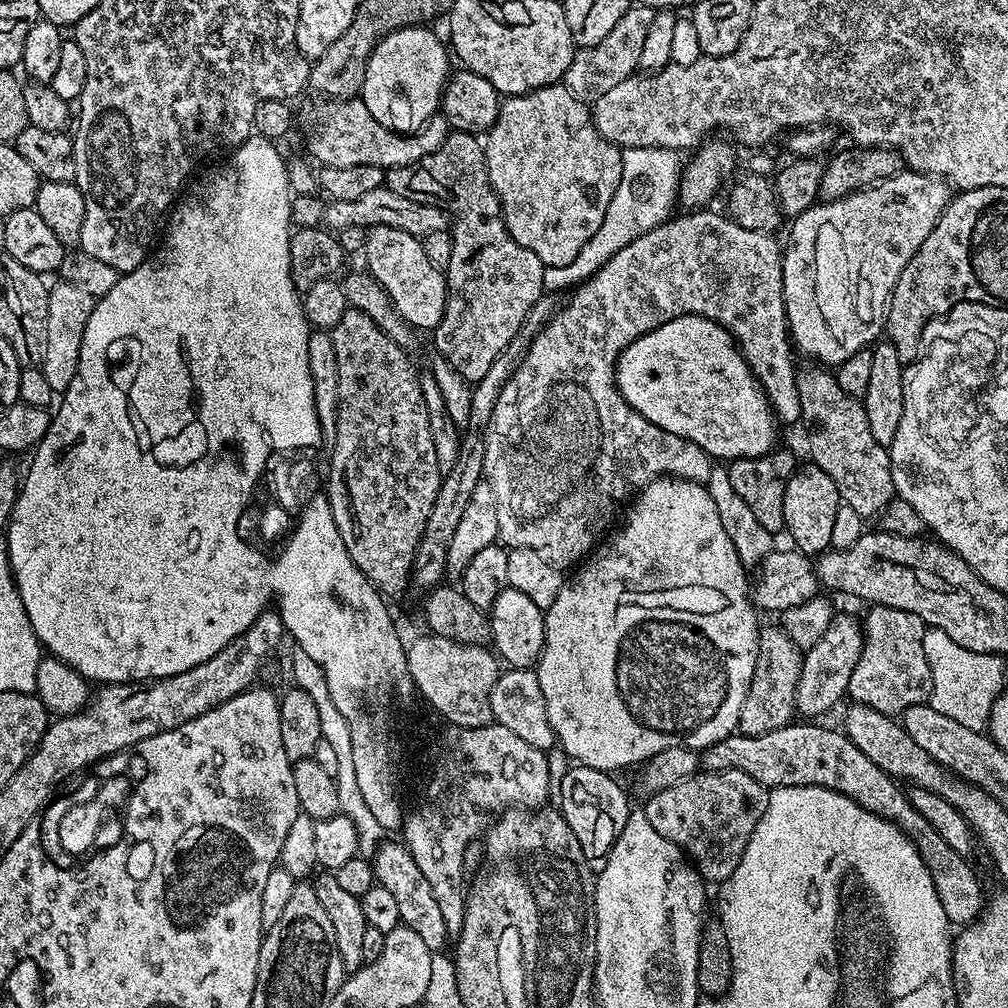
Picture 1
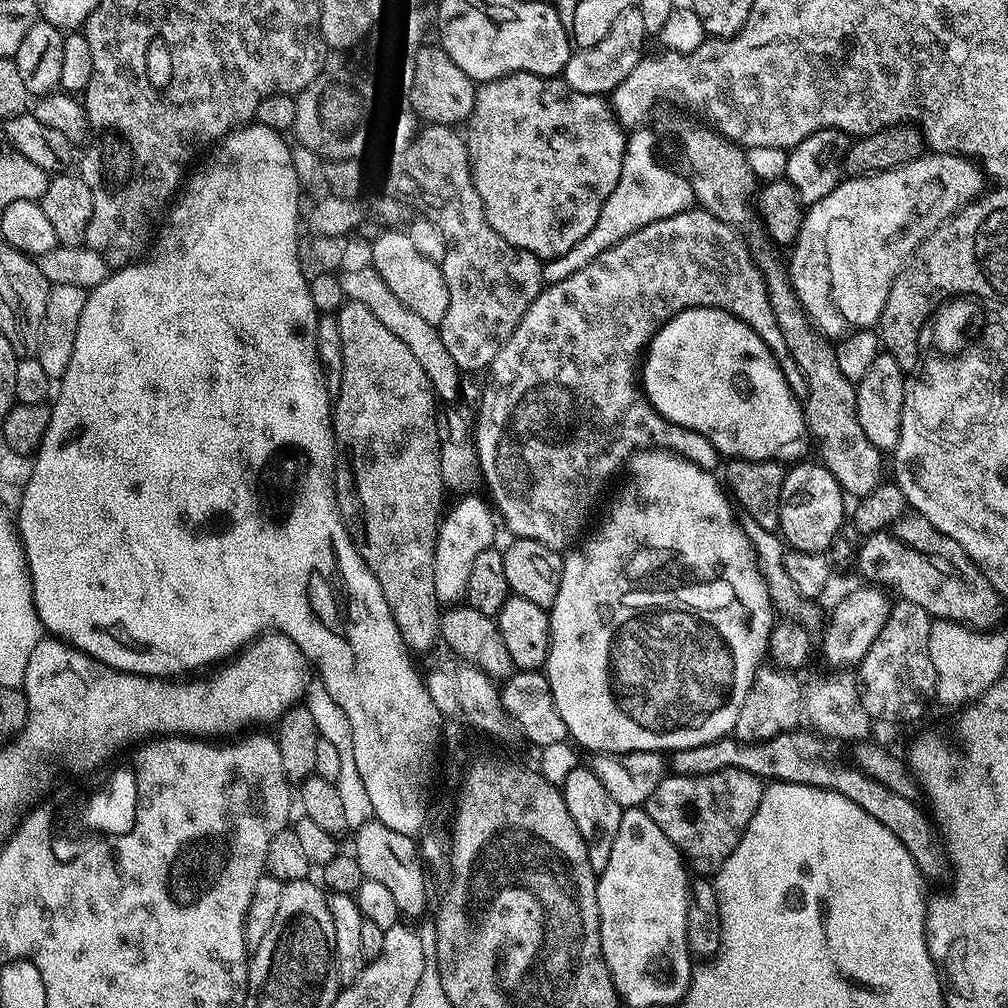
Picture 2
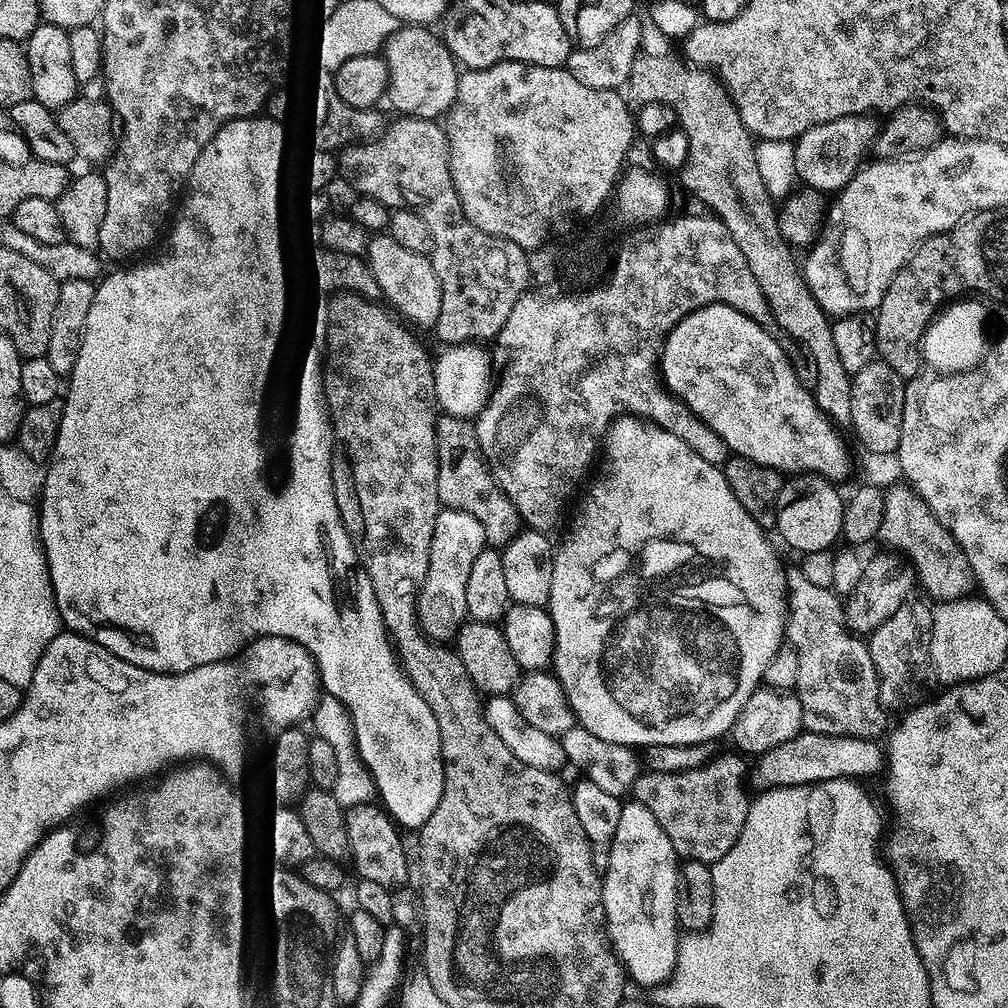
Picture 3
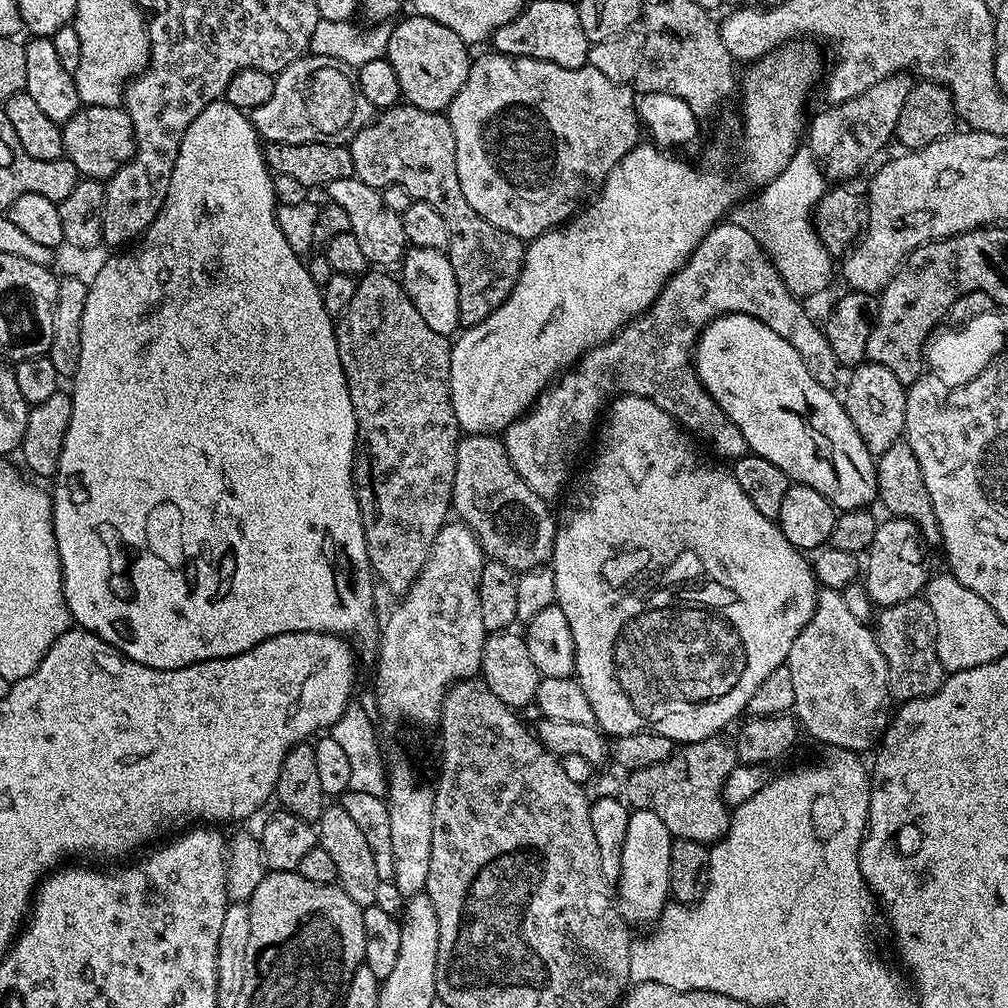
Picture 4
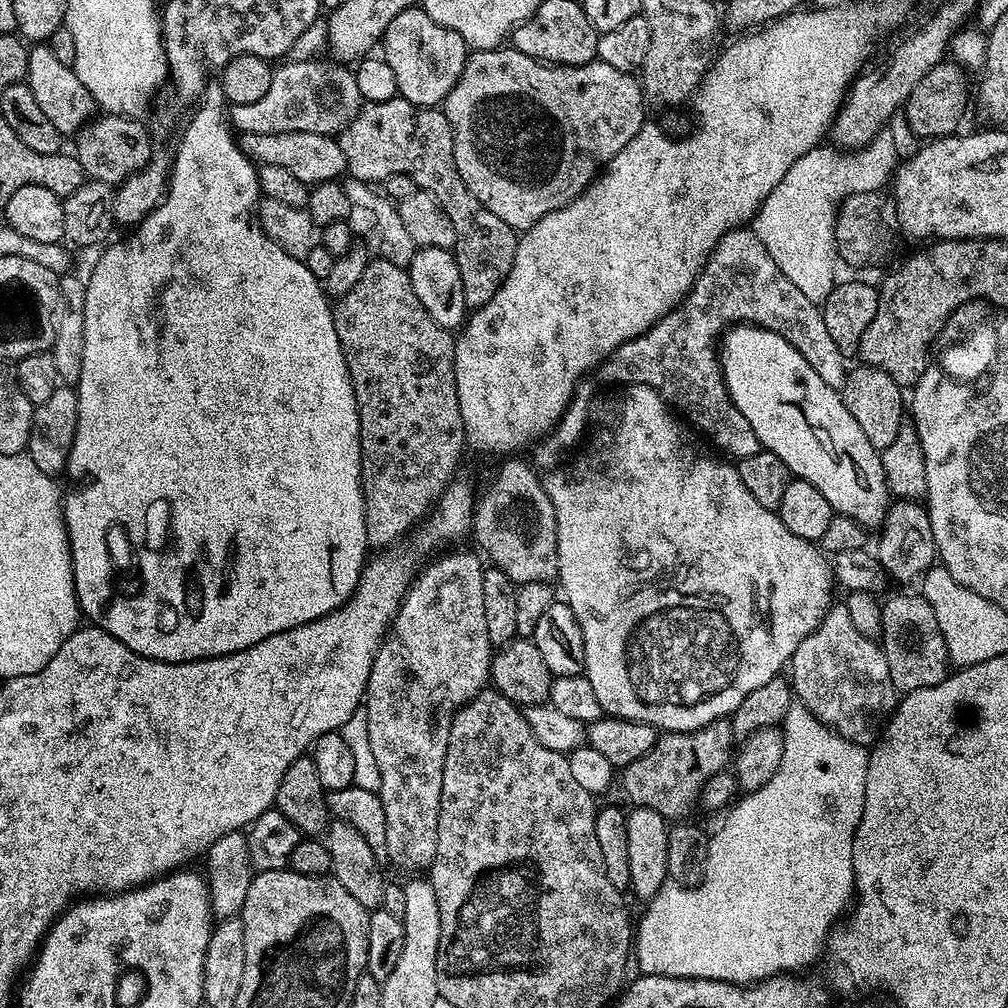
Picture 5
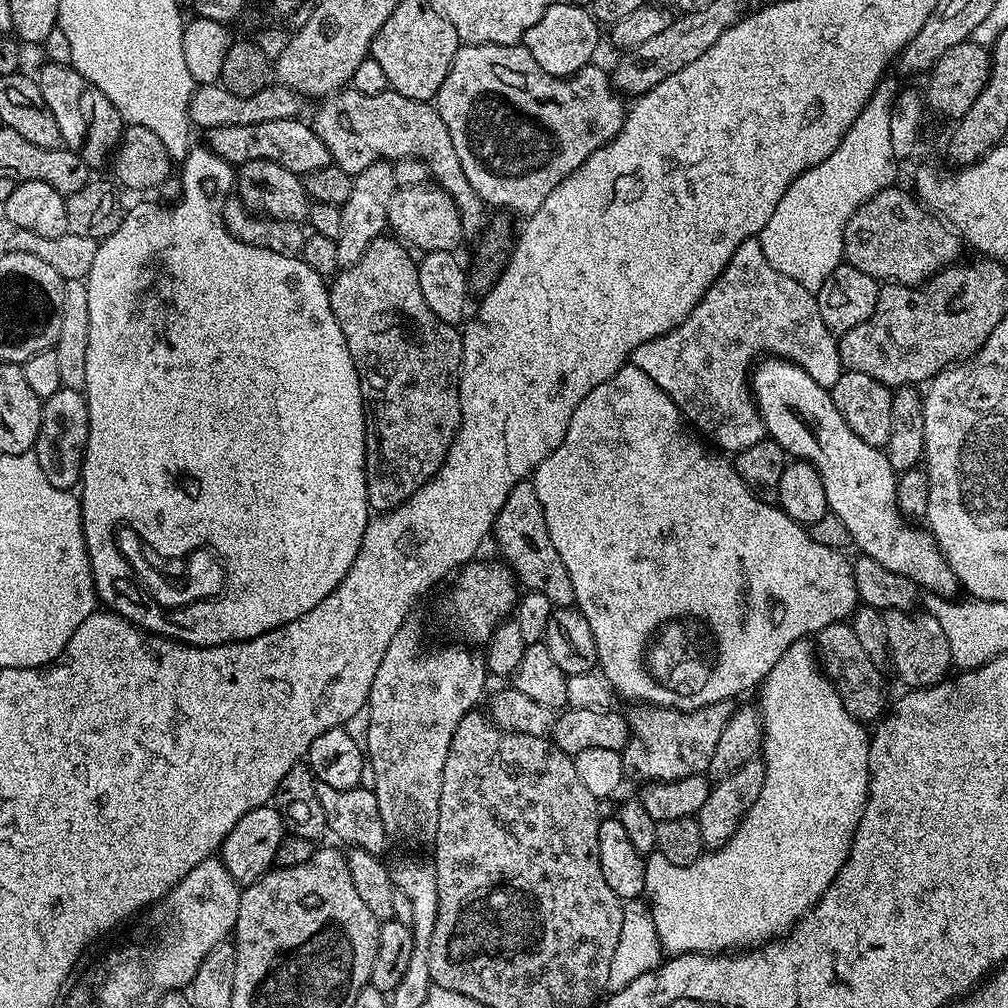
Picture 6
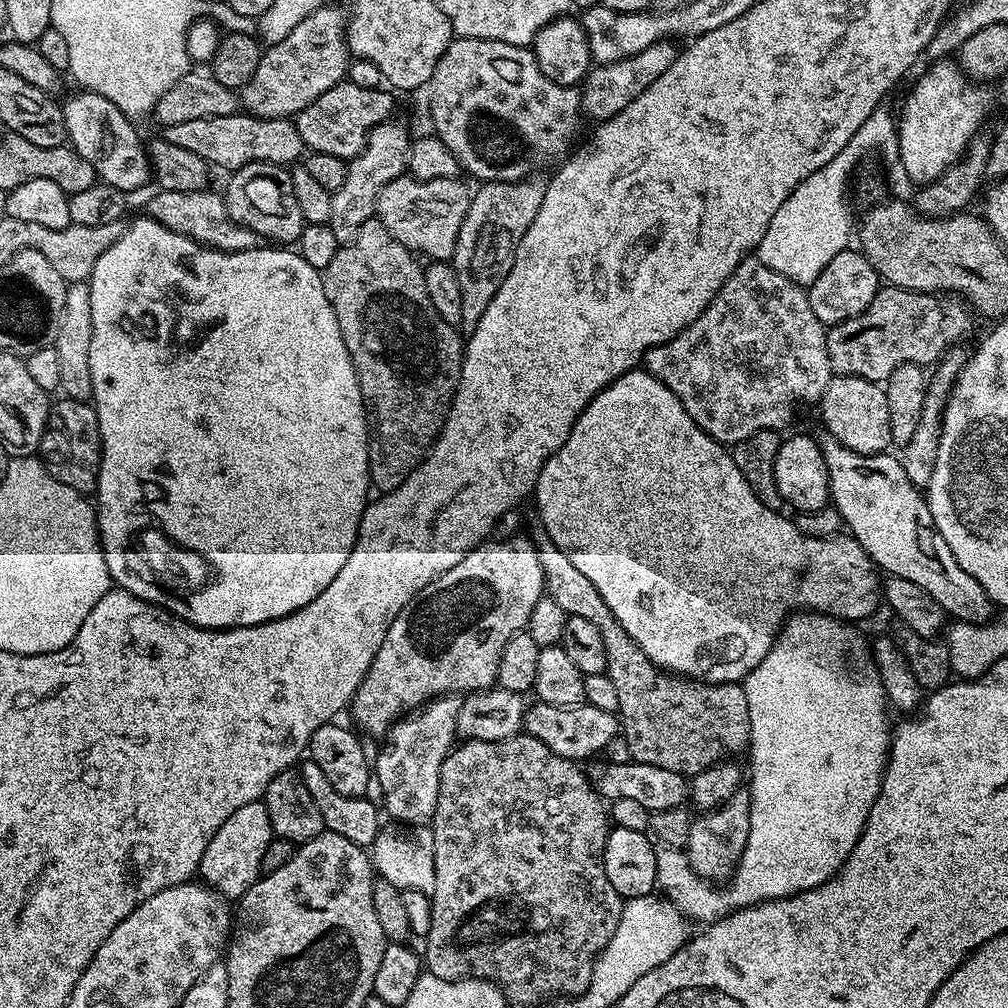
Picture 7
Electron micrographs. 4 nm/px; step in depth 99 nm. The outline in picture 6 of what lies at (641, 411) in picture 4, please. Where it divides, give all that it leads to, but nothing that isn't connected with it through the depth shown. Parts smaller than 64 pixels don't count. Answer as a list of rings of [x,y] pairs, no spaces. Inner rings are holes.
[[[629,362],[609,380],[594,386],[594,390],[578,402],[562,446],[558,446],[550,458],[543,460],[531,477],[538,502],[542,502],[544,507],[550,542],[554,542],[558,558],[562,558],[566,571],[570,573],[570,582],[574,582],[575,607],[579,608],[586,622],[590,622],[590,630],[594,630],[599,671],[613,693],[617,697],[625,696],[628,702],[693,712],[714,702],[737,698],[752,687],[753,691],[763,684],[770,670],[774,670],[774,662],[778,662],[778,658],[782,658],[794,642],[819,634],[831,624],[847,621],[860,604],[860,594],[852,573],[853,561],[847,560],[841,549],[814,542],[811,531],[805,525],[792,521],[776,504],[758,499],[736,473],[735,463],[715,451],[708,452],[707,447],[709,445],[686,426],[679,406],[657,386],[654,378],[650,378],[650,374],[642,374],[642,370]]]

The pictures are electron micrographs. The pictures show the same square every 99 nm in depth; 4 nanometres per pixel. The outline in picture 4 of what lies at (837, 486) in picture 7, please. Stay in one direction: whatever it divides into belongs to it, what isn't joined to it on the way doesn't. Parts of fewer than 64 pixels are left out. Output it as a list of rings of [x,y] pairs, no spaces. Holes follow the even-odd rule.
[[[725,312],[717,320],[710,321],[701,330],[700,339],[694,345],[694,367],[701,386],[710,394],[713,402],[727,414],[730,422],[734,422],[734,426],[738,426],[738,430],[742,430],[742,438],[746,438],[751,455],[766,458],[766,462],[774,462],[778,466],[778,470],[782,470],[788,475],[789,481],[810,486],[810,490],[818,490],[818,494],[822,494],[822,498],[830,501],[832,507],[840,512],[849,512],[855,508],[868,508],[871,500],[877,499],[876,460],[872,452],[866,450],[866,442],[862,442],[858,430],[854,430],[854,422],[850,422],[841,397],[833,389],[817,382],[816,376],[810,374],[810,370],[804,365],[804,359],[798,354],[798,350],[794,350],[794,346],[790,346],[790,342],[786,342],[786,338],[782,338],[782,334],[774,334],[774,330],[770,330],[770,326],[766,326],[753,316],[736,318],[735,313]]]

